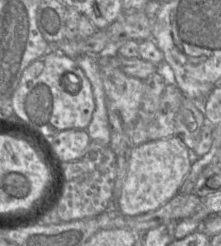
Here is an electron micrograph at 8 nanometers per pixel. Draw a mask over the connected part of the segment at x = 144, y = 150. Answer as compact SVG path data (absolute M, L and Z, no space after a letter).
M176 136L133 146L129 154L126 177L116 200L116 208L127 216L136 216L160 208L179 193L184 179L190 173L193 158L192 152Z

